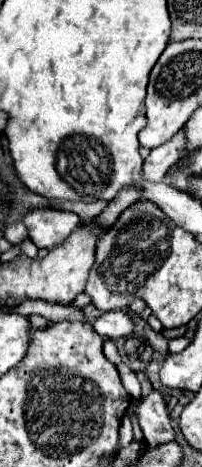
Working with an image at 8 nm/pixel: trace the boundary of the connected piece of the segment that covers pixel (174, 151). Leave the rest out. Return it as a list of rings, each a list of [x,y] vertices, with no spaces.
[[[179,131],[171,141],[151,149],[149,157],[143,161],[143,181],[159,183],[165,179],[167,171],[179,161],[185,147],[185,133]]]

